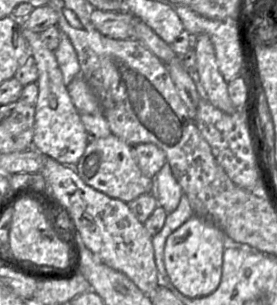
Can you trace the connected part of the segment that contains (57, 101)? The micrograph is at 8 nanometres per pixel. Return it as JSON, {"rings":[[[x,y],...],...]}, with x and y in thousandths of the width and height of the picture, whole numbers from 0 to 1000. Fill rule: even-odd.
{"rings":[[[79,95],[79,115],[94,131],[105,177],[123,190],[137,226],[130,272],[141,308],[126,338],[119,482],[148,505],[170,508],[227,541],[271,548],[318,475],[314,439],[289,374],[227,269],[195,167],[166,151],[144,108]]]}

